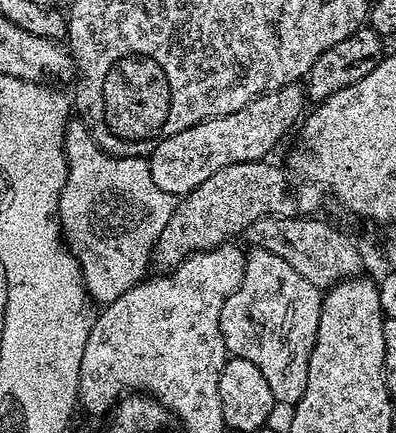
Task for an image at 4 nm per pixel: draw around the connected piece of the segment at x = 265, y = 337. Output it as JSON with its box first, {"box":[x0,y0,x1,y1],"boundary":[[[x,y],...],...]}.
{"box":[221,247,324,405],"boundary":[[[257,247],[250,251],[241,286],[221,306],[221,338],[232,357],[245,358],[261,370],[276,404],[295,405],[309,382],[309,358],[317,342],[324,293],[309,278],[301,278],[285,258]]]}

